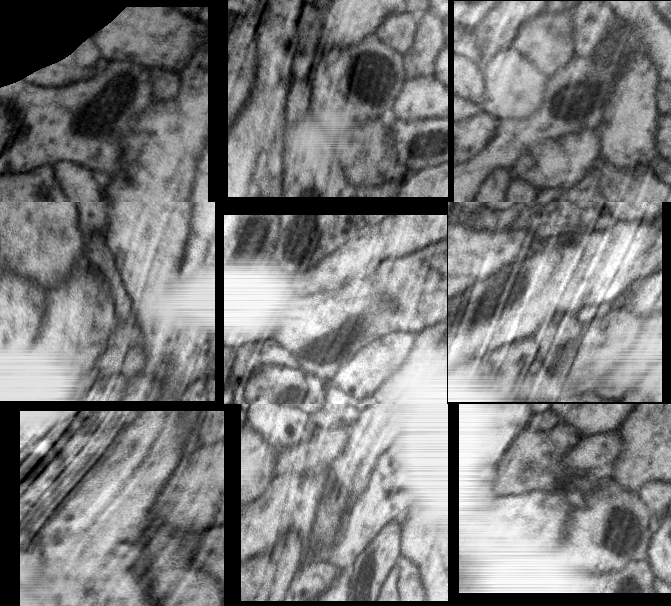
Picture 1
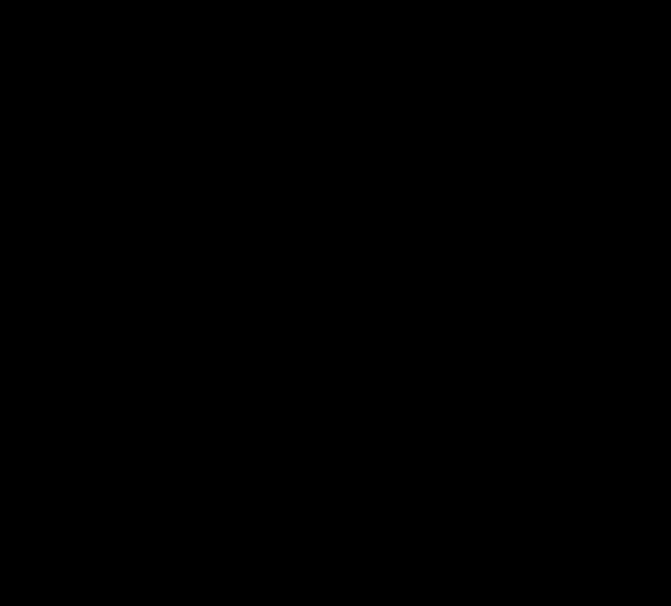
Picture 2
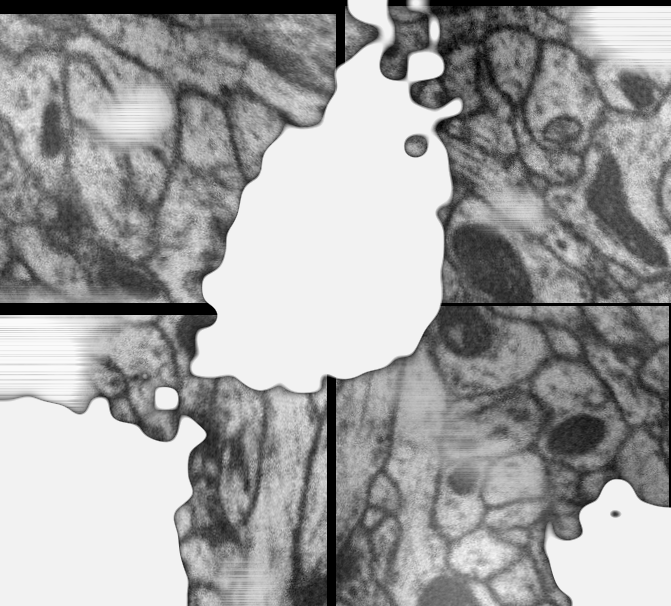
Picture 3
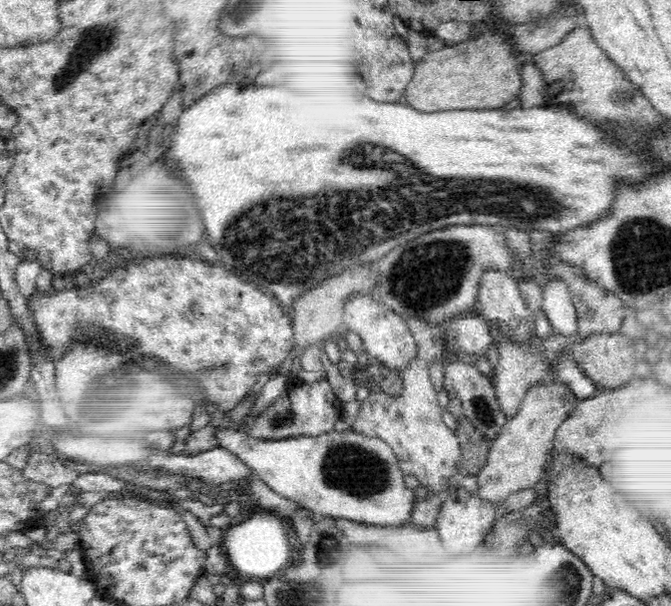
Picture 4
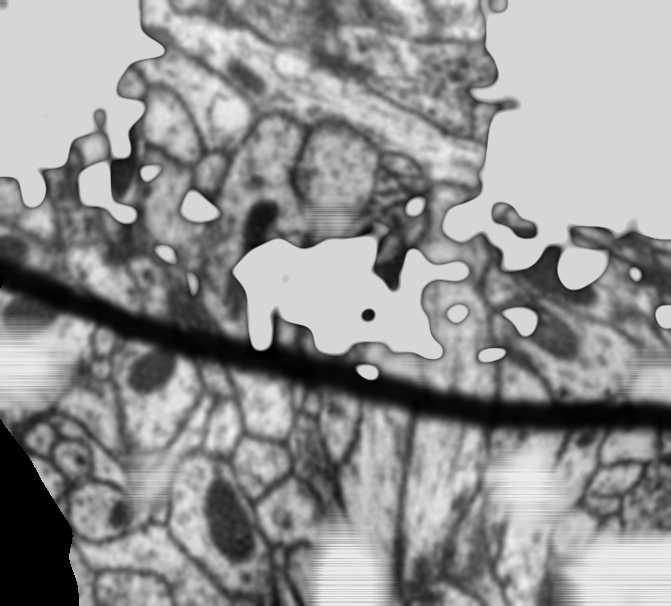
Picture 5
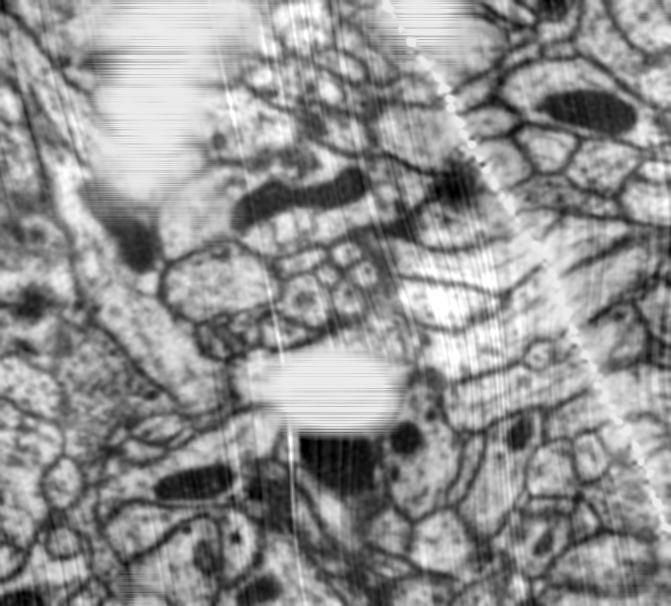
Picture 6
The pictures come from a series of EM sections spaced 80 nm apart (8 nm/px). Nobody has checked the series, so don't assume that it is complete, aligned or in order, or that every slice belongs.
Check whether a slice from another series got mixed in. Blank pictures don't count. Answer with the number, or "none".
4

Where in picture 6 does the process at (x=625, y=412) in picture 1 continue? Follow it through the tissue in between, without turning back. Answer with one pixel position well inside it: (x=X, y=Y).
(x=547, y=146)

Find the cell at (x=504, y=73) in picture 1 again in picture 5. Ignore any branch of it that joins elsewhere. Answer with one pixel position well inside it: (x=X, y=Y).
(x=574, y=533)

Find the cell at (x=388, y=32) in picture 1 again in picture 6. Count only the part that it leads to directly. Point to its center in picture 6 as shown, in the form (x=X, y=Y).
(x=584, y=524)

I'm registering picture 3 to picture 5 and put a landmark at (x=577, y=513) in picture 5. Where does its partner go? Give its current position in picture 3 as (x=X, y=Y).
(x=474, y=543)

